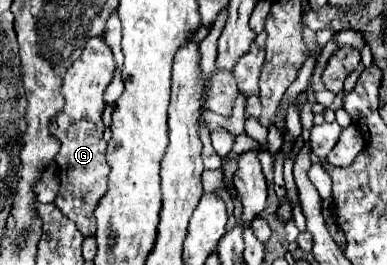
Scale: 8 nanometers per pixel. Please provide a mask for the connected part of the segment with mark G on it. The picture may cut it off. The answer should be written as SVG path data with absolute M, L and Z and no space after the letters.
M92 38L92 42L86 42L80 60L76 60L64 76L64 84L62 84L64 108L50 122L52 134L62 144L56 154L56 162L60 166L60 192L54 204L62 210L66 218L70 218L76 224L76 228L84 236L96 234L94 210L100 198L108 190L110 166L106 162L106 142L102 138L104 132L102 112L106 106L104 90L114 76L114 68L116 68L114 54L104 44L102 38Z

